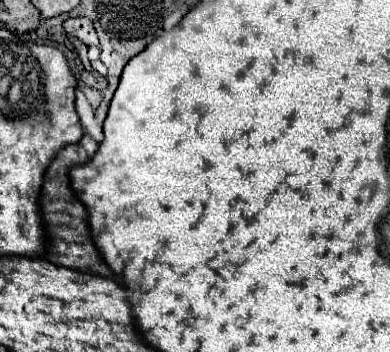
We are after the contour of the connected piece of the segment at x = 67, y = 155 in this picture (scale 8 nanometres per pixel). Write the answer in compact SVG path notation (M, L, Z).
M69 144L65 148L59 150L59 154L53 158L51 166L47 168L45 174L45 182L43 182L43 196L41 196L41 204L43 204L43 222L47 226L47 236L49 236L49 244L47 244L47 254L45 258L57 266L67 266L73 270L83 270L95 276L105 276L105 278L117 278L115 272L107 266L107 262L103 260L101 252L97 250L93 238L91 238L91 228L89 228L89 212L87 208L81 204L81 200L77 198L75 190L71 188L71 178L69 178L69 170L81 164L87 164L87 152L81 144Z

